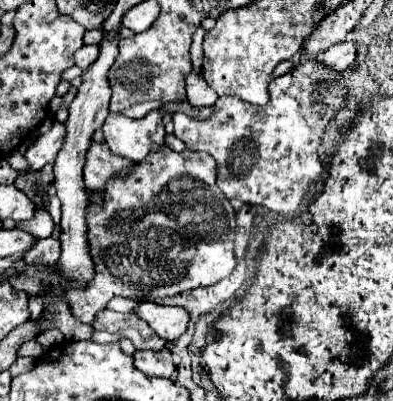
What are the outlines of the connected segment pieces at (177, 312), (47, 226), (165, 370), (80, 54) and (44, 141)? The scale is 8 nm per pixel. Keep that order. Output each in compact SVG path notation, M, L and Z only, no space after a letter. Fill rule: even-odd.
M141 302L135 310L139 318L143 318L161 338L175 340L179 338L191 320L191 314L181 306L165 306L155 302Z
M37 208L35 216L31 220L21 222L17 226L23 228L23 230L27 230L29 234L33 234L37 238L47 238L47 236L51 236L55 224L53 224L53 220L51 220L51 216L49 216L49 212L45 208Z
M141 350L135 354L135 366L147 376L161 376L161 378L173 378L177 370L169 350L159 350L159 352Z
M83 46L81 50L75 52L75 66L79 66L81 70L87 70L95 60L97 60L97 54L99 54L99 46Z
M59 120L53 122L53 128L37 138L37 142L25 152L25 158L31 170L41 170L45 164L55 162L57 152L63 146L63 124Z

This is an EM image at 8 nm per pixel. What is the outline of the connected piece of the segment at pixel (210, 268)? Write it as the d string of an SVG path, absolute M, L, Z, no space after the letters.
M159 148L159 152L151 152L143 162L139 162L133 174L129 174L127 178L109 180L103 192L87 190L87 196L87 238L89 252L95 262L95 278L81 288L67 278L61 280L57 264L21 264L17 274L3 278L3 282L11 284L17 294L25 292L29 298L41 296L43 300L51 298L51 294L67 294L67 304L71 306L73 316L81 322L91 324L95 322L95 314L99 310L105 310L113 296L145 296L147 300L159 300L199 286L211 286L231 276L237 266L233 246L237 212L217 186L217 162L209 154L183 154L169 148Z

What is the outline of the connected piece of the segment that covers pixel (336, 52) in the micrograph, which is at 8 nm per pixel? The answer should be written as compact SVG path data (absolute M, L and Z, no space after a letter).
M341 42L341 44L335 44L331 46L329 50L321 52L319 54L319 60L333 68L333 70L339 70L343 72L347 66L351 66L357 58L357 48L355 48L355 42Z

